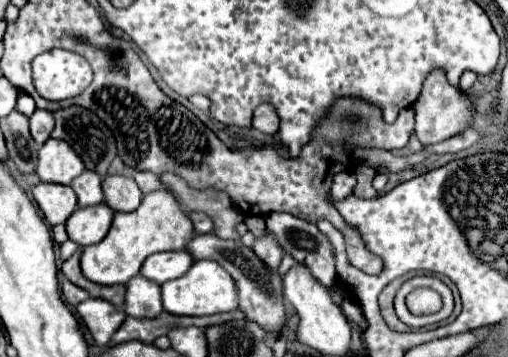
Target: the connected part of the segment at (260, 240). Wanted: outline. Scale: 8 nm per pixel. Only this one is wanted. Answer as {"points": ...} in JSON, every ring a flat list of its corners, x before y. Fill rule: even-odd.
{"points":[[266,231,262,237,256,237,254,241,254,251,260,259,264,259,264,263,268,263,268,267,276,269,282,261,284,249,276,243,276,239,272,239,272,233]]}

